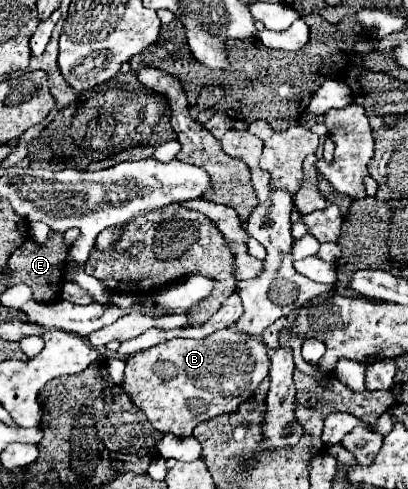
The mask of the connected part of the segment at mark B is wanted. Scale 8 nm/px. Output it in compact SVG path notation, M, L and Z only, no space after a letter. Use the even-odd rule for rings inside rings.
M221 329L205 339L171 339L147 351L135 353L125 361L125 375L121 389L131 397L131 401L147 415L149 423L161 433L173 433L177 437L189 437L195 425L209 421L217 415L239 411L239 405L253 397L259 383L269 375L271 359L263 357L267 349L261 337L251 337L235 329ZM231 373L245 373L249 377L249 387L231 387Z

